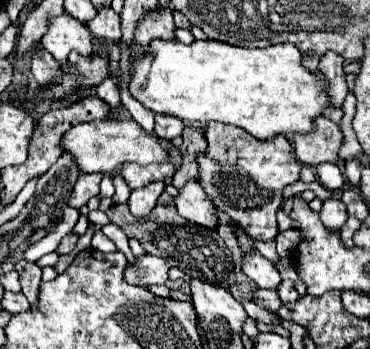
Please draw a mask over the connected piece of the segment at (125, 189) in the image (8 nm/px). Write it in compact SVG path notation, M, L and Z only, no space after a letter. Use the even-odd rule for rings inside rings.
M116 174L116 176L114 176L114 186L116 186L116 192L114 192L114 196L112 196L114 204L120 204L120 202L126 202L132 190L130 190L130 186L128 186L128 184L124 182L124 178L122 178L120 174Z

